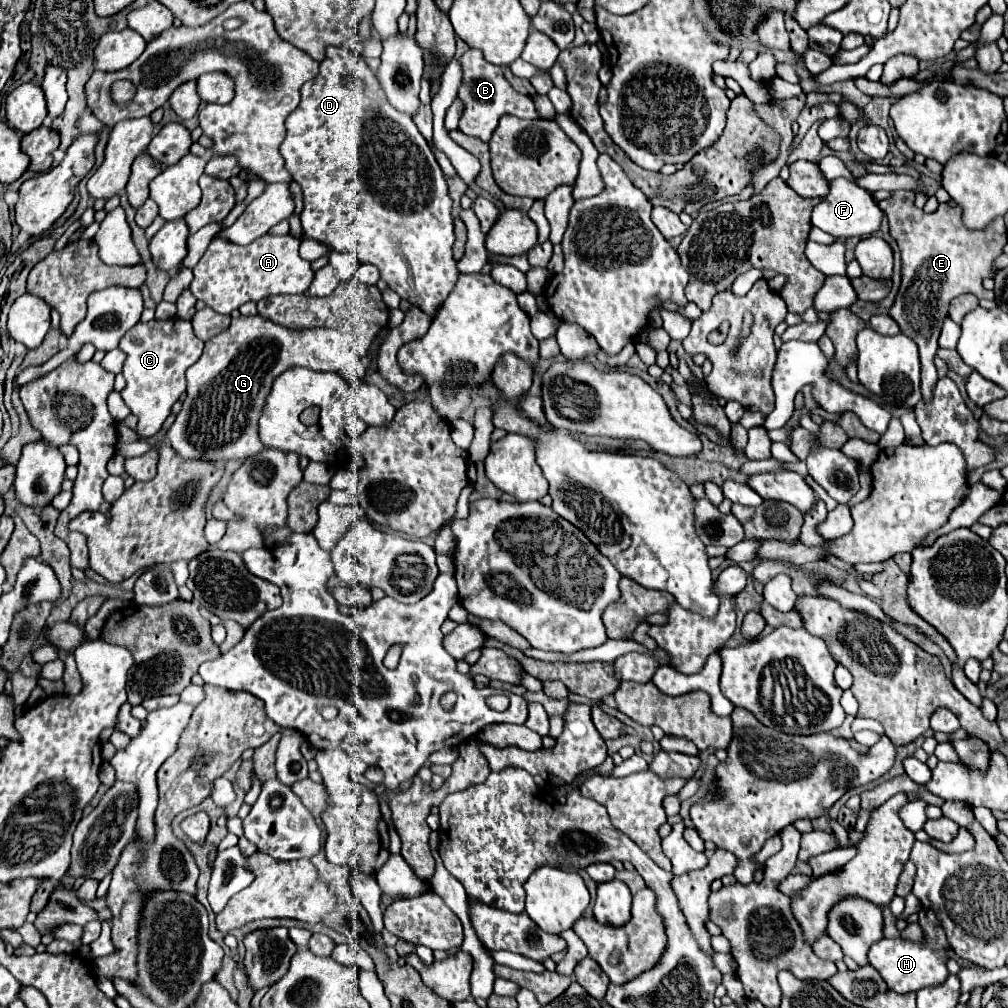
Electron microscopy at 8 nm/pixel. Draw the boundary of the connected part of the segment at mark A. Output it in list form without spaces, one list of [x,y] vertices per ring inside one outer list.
[[[264,234],[260,240],[254,240],[248,246],[240,246],[228,242],[226,238],[214,236],[208,250],[194,266],[190,292],[220,314],[230,314],[250,300],[258,302],[272,294],[302,294],[310,286],[314,272],[310,268],[310,262],[300,258],[298,244],[300,240],[292,238],[290,234]]]

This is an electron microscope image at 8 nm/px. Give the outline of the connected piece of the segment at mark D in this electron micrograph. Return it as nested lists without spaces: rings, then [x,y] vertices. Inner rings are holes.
[[[328,46],[326,48],[326,56],[320,62],[320,72],[318,76],[302,86],[302,100],[298,104],[298,108],[288,116],[286,120],[286,138],[280,146],[280,154],[286,160],[286,168],[292,174],[292,180],[300,184],[302,194],[304,194],[304,210],[300,214],[302,220],[302,228],[306,238],[314,238],[324,242],[326,246],[334,248],[336,252],[350,252],[358,258],[360,264],[374,264],[380,270],[380,278],[388,284],[390,290],[394,290],[402,300],[408,300],[410,304],[422,308],[426,314],[436,316],[436,310],[440,308],[440,302],[444,302],[444,298],[448,298],[448,294],[452,292],[452,286],[456,284],[460,270],[458,270],[458,262],[452,258],[452,244],[454,244],[454,226],[452,226],[452,198],[448,194],[448,184],[446,178],[432,154],[430,144],[426,142],[426,138],[420,134],[420,130],[416,128],[416,124],[412,122],[412,118],[400,110],[396,110],[386,98],[384,98],[384,90],[376,78],[376,74],[366,66],[366,62],[356,56],[348,46]]]

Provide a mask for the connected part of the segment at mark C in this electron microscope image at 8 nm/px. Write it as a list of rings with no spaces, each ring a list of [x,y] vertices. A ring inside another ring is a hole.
[[[184,318],[170,320],[150,320],[134,324],[120,340],[120,350],[126,352],[126,362],[122,374],[126,378],[126,388],[120,392],[126,406],[132,414],[138,416],[138,434],[148,438],[154,436],[166,416],[170,414],[172,404],[186,390],[184,372],[200,358],[204,342],[196,338],[192,330],[192,322]]]

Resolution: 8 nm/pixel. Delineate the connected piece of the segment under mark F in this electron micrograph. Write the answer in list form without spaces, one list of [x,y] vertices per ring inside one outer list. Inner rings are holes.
[[[846,178],[832,180],[828,196],[812,210],[812,226],[820,228],[836,238],[872,236],[874,232],[878,232],[882,218],[884,218],[884,212],[878,208],[876,200],[870,196],[870,192],[856,186],[852,180],[846,180]]]

